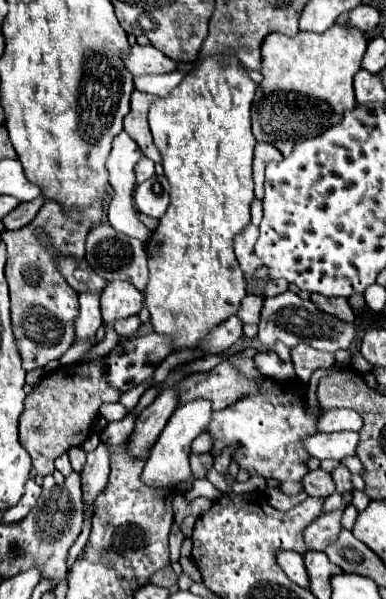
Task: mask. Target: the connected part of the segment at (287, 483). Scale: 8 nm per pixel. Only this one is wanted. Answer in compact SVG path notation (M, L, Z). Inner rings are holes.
M230 357L228 361L236 369L240 369L246 377L262 381L262 391L260 391L260 395L250 395L250 397L244 397L242 401L236 401L228 409L214 411L212 423L206 429L208 433L214 435L214 447L210 453L218 455L218 453L222 453L224 447L238 445L238 449L234 451L232 457L240 463L240 467L248 469L250 475L258 473L266 479L274 477L280 481L280 489L284 493L296 495L298 491L302 491L300 481L308 473L306 461L310 459L310 455L302 447L302 439L316 433L316 419L322 415L322 411L310 413L306 401L302 401L300 397L296 397L292 393L294 385L276 383L272 379L262 377L254 369L252 359Z

